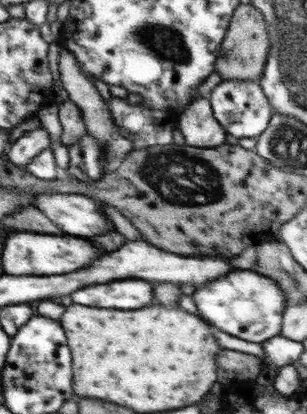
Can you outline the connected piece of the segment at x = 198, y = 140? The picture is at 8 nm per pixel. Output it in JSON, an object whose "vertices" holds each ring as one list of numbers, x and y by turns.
{"vertices":[[196,98,180,114,186,144,192,147,219,148,226,143,228,132,214,115,208,99]]}

